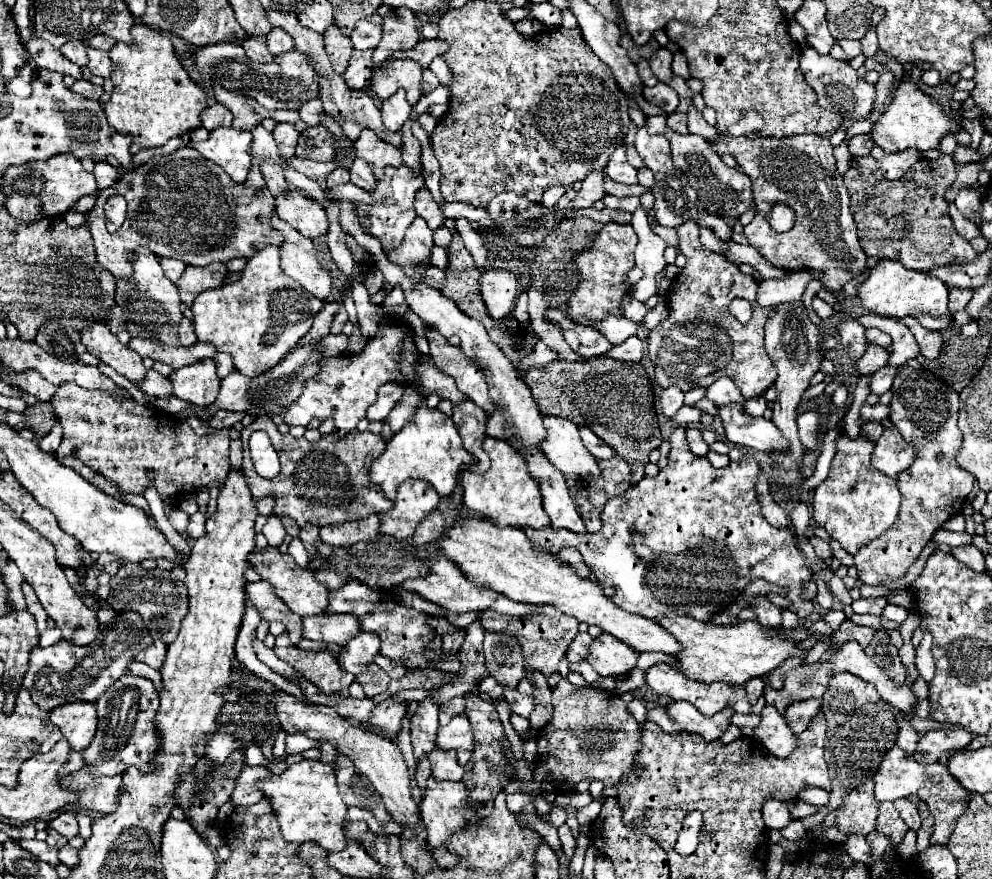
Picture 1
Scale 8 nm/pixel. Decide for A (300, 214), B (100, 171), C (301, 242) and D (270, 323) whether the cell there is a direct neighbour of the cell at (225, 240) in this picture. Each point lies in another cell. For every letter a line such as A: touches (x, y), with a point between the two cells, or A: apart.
A: touches (274, 205)
B: touches (112, 185)
C: touches (275, 230)
D: touches (262, 247)

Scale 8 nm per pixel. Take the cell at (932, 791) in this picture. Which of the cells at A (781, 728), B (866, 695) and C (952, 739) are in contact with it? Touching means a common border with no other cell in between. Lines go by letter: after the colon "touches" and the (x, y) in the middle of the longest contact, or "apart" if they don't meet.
A: apart
B: touches (882, 761)
C: touches (923, 764)

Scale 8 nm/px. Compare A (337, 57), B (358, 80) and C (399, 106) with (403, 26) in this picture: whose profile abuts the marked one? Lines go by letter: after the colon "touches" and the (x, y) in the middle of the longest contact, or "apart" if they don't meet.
A: apart
B: touches (372, 59)
C: apart

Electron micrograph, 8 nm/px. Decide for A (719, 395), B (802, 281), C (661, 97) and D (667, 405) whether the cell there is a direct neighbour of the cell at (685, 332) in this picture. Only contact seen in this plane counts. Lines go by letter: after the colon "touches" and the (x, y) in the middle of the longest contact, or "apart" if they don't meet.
A: touches (732, 380)
B: touches (758, 302)
C: apart
D: touches (676, 386)

